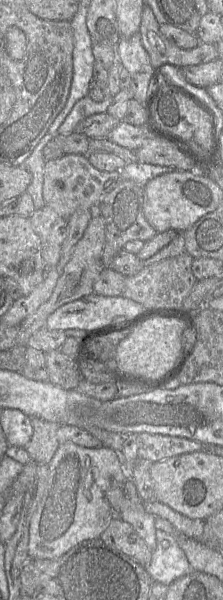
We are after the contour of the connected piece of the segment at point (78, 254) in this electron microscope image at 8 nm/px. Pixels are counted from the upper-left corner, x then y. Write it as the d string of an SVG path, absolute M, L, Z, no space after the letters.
M93 212L93 217L89 221L83 236L75 245L72 255L64 266L51 296L33 314L18 325L19 332L16 337L16 345L29 345L30 337L36 331L44 328L48 316L59 307L94 293L94 283L104 269L102 253L105 245L105 232L106 226L103 216Z

